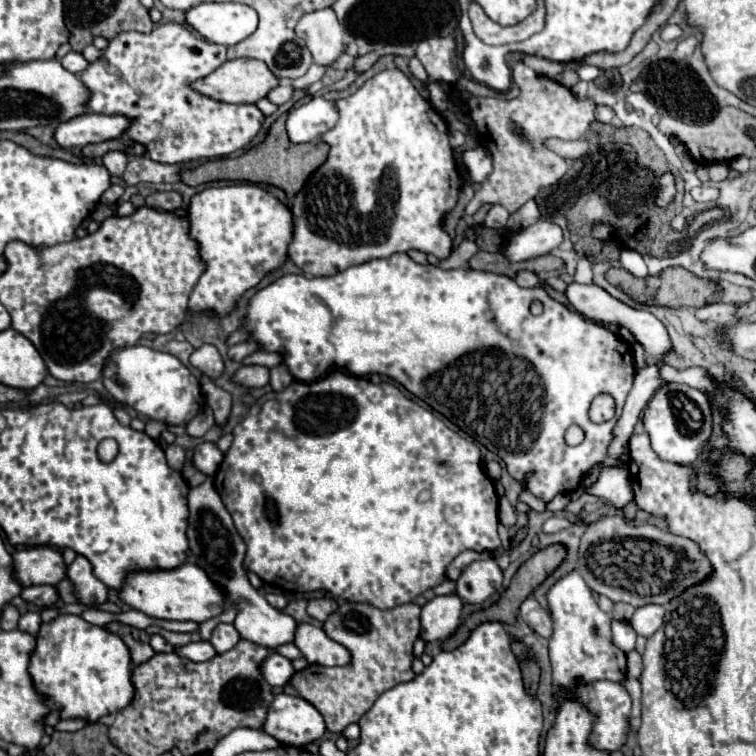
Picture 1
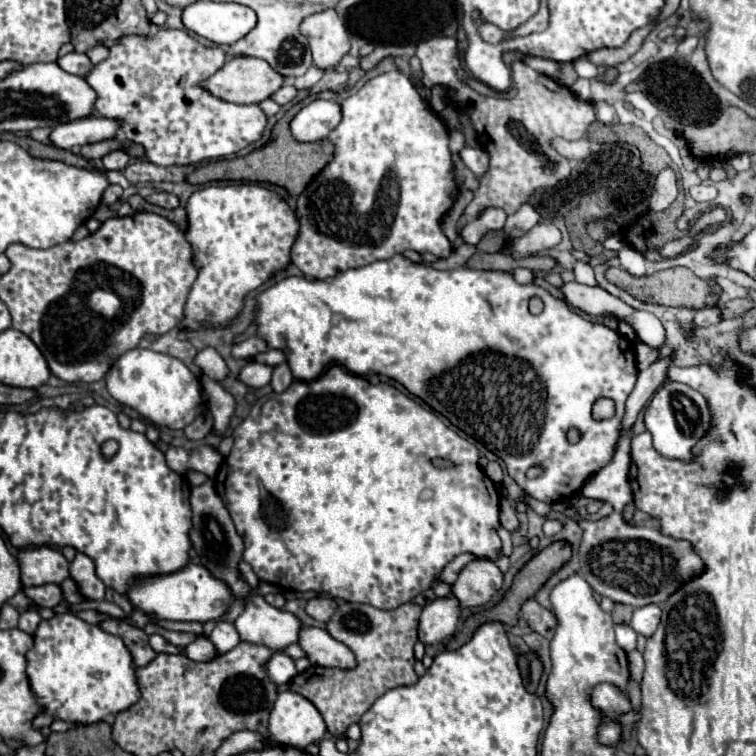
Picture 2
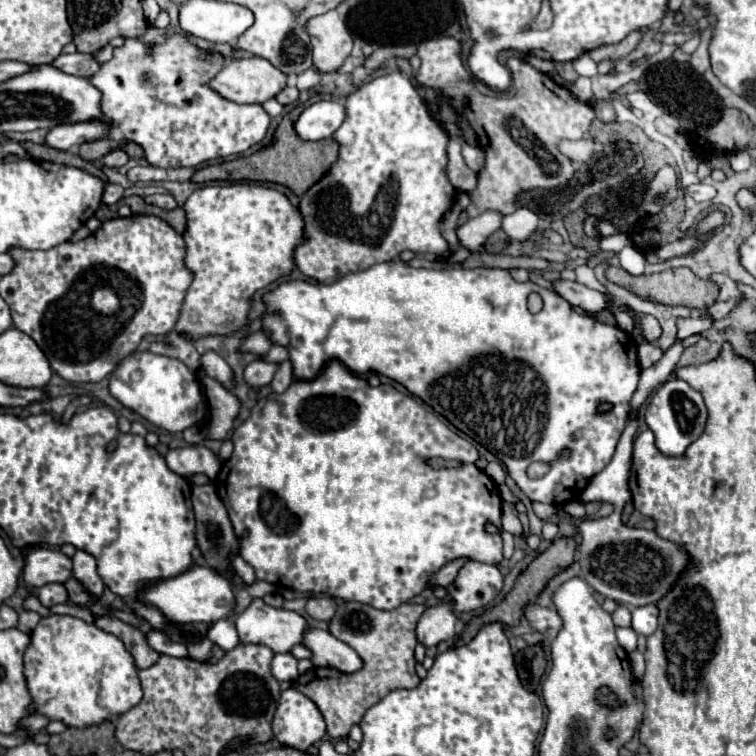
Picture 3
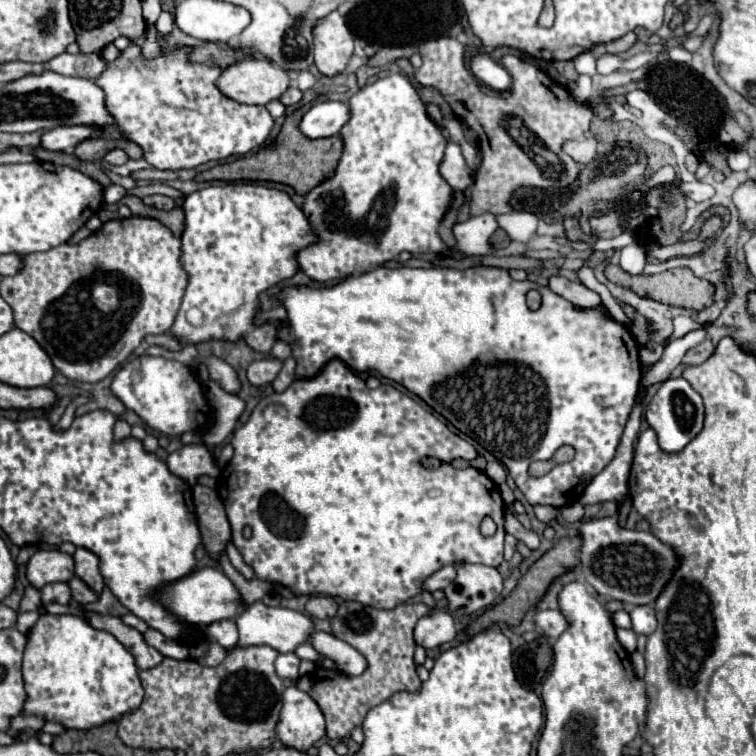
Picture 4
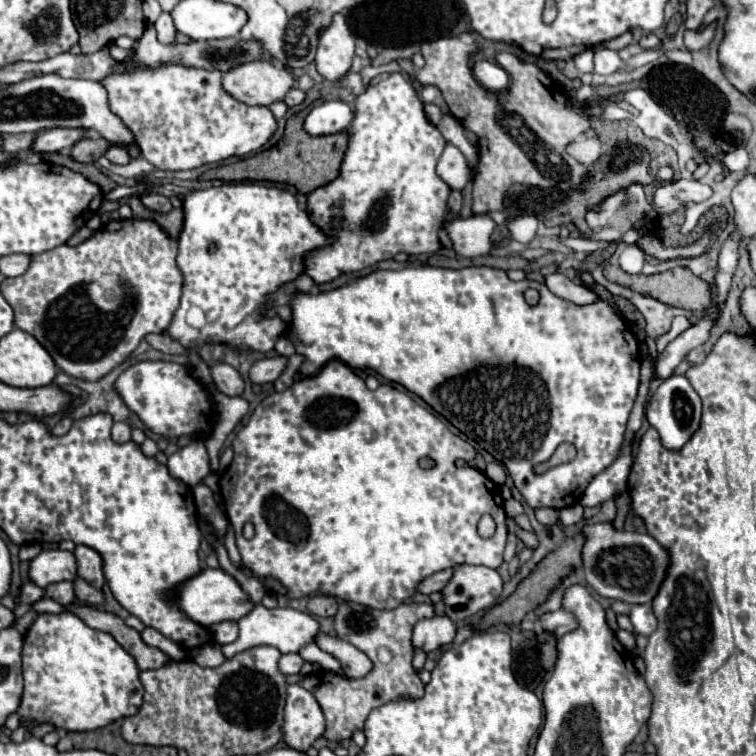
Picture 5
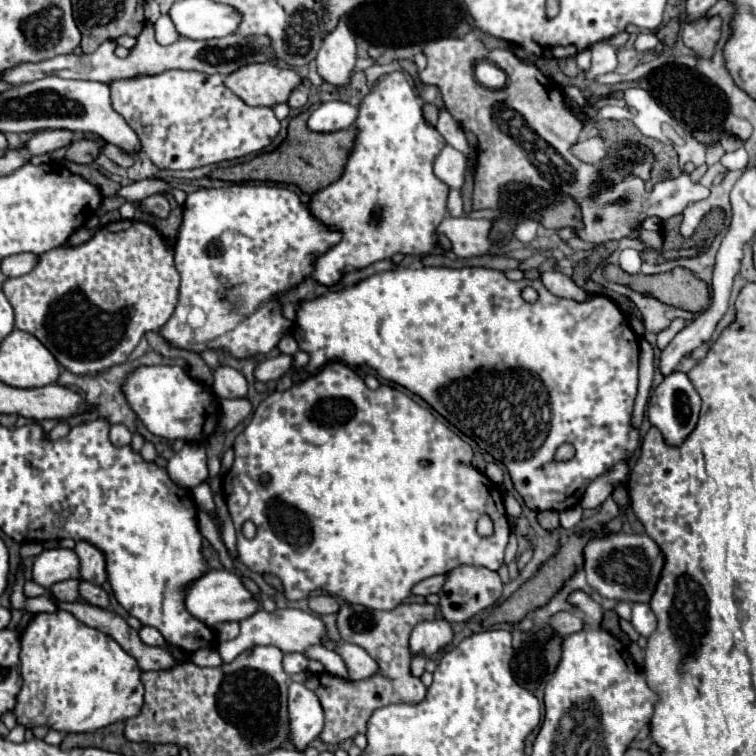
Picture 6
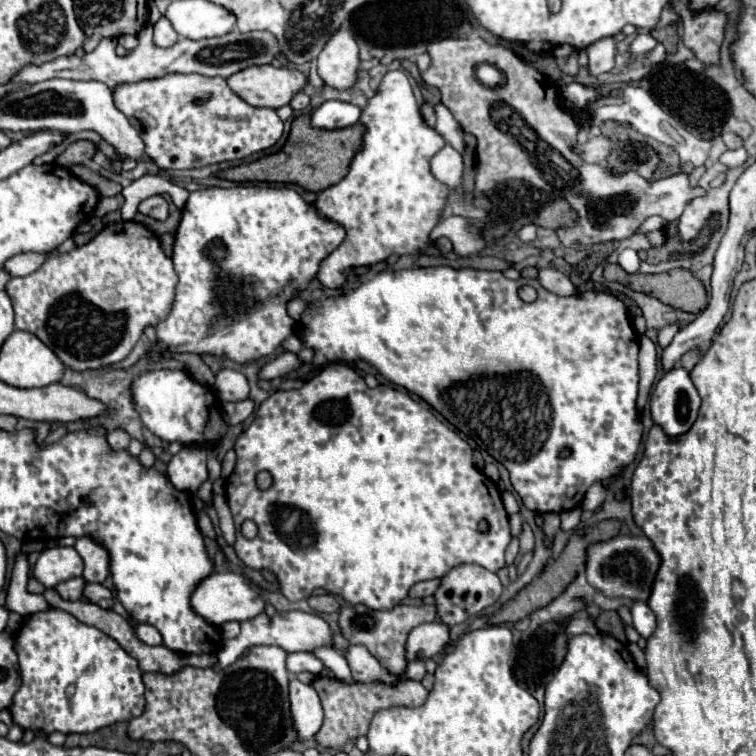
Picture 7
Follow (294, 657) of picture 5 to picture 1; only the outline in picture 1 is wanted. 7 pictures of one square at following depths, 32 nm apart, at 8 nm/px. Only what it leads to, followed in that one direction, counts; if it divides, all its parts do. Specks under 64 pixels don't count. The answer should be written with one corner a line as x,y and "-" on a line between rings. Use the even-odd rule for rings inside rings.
272,652
262,664
262,674
268,680
268,684
276,686
276,684
286,684
296,674
296,670
292,666
292,660
284,658
278,652

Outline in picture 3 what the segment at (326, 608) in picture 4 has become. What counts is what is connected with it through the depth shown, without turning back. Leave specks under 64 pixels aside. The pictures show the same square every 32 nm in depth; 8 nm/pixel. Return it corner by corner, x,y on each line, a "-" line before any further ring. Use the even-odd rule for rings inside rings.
330,596
310,598
306,602
306,612
316,620
330,620
336,614
336,602

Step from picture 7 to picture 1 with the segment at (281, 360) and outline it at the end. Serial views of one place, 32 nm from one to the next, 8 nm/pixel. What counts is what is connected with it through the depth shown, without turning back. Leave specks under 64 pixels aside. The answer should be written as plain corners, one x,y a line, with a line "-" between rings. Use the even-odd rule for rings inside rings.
242,366
234,374
234,382
246,386
246,388
262,388
270,380
270,370
264,366

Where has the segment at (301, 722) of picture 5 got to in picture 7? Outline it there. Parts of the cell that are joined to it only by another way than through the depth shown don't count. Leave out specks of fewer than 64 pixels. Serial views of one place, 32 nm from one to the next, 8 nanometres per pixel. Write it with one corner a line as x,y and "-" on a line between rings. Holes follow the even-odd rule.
298,678
290,680
290,706
298,738
312,738
322,726
322,704
316,690

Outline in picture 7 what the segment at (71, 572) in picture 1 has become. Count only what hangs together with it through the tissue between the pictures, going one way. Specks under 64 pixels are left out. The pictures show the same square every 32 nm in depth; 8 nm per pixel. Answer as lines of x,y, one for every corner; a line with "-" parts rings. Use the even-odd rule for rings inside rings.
82,536
76,540
78,554
84,560
84,578
88,582
104,582
106,576
110,574
110,556
108,550
94,540
92,536

